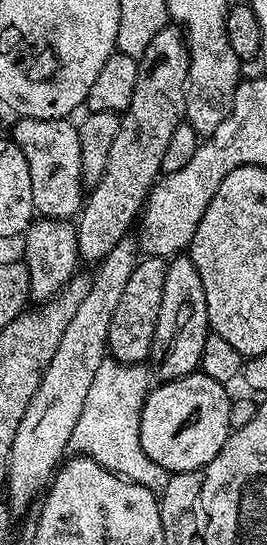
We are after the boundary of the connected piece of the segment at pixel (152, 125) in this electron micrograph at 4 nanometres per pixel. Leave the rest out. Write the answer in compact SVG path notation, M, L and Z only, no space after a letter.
M175 25L164 26L155 33L150 45L138 59L138 81L134 85L134 97L130 97L130 105L120 115L118 137L114 137L114 145L110 145L110 153L106 157L106 173L102 173L102 181L87 192L84 206L81 207L78 218L75 220L76 236L81 260L85 264L99 264L101 259L118 245L118 241L129 238L131 229L143 212L144 202L152 191L156 180L162 172L162 156L166 153L166 145L174 129L184 119L184 90L188 80L188 46L184 43L184 32Z

